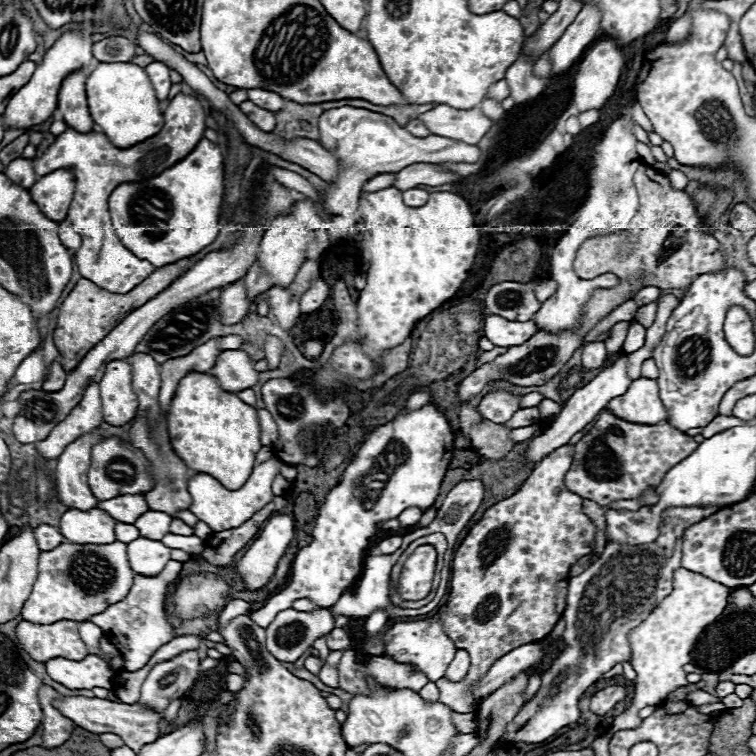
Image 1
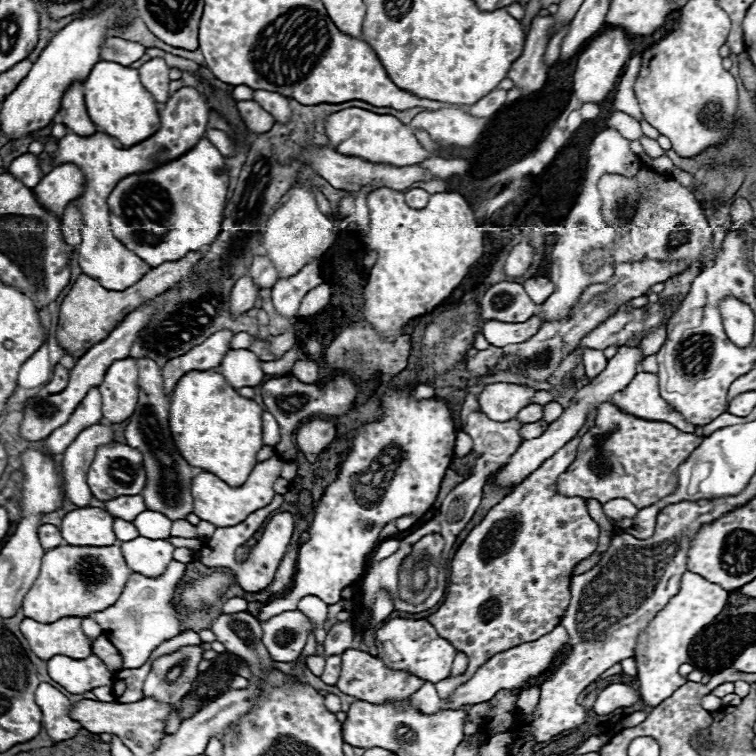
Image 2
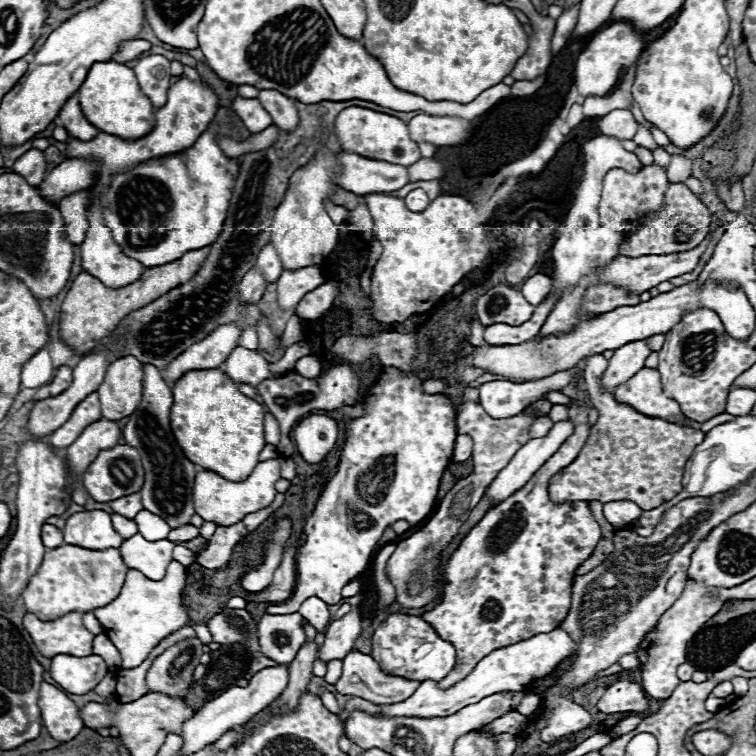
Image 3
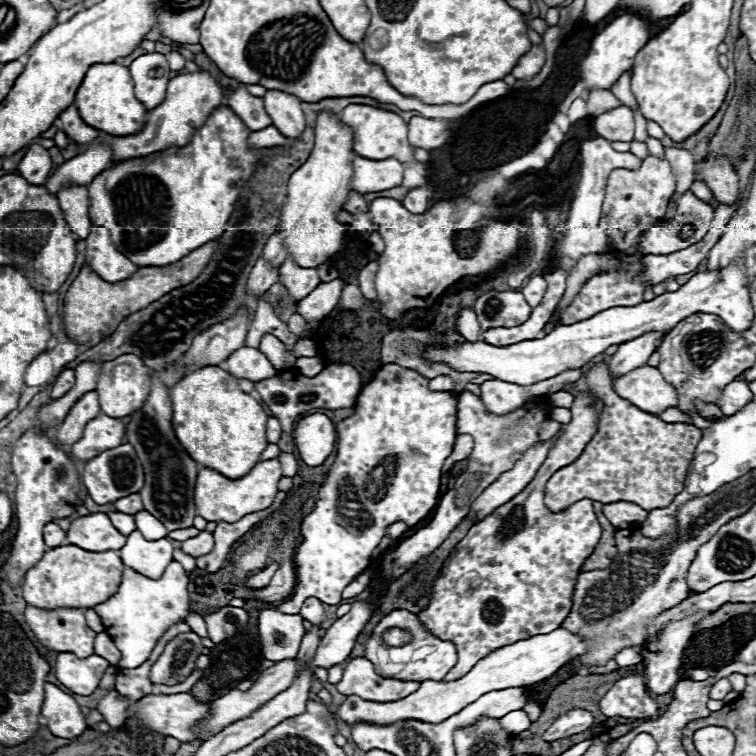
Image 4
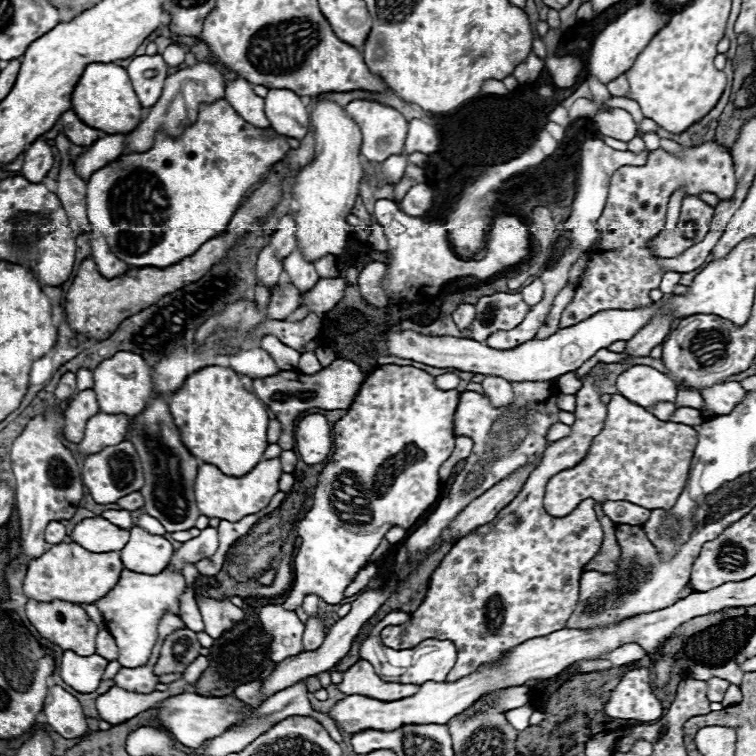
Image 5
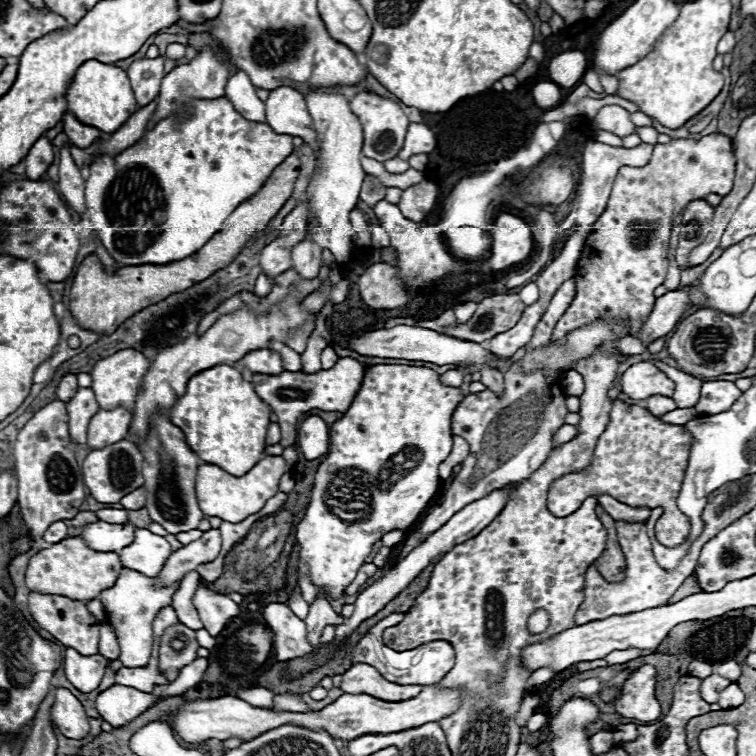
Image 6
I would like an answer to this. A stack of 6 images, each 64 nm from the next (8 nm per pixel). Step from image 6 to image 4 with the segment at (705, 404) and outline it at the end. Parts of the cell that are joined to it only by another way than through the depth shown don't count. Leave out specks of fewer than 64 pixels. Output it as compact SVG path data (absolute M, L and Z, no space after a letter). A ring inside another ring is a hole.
M734 380L726 388L722 388L716 406L722 410L724 416L732 416L734 412L738 412L738 408L742 408L742 404L746 404L746 400L752 400L752 398L754 394L748 390L748 386L744 382Z

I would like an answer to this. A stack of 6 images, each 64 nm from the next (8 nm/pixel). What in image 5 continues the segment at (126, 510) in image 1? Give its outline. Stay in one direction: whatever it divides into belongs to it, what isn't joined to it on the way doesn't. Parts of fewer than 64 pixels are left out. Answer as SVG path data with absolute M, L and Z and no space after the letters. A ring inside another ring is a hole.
M132 492L130 496L124 496L122 500L118 500L118 506L122 508L122 510L140 510L142 506L144 506L144 498L142 498L142 494L140 492Z

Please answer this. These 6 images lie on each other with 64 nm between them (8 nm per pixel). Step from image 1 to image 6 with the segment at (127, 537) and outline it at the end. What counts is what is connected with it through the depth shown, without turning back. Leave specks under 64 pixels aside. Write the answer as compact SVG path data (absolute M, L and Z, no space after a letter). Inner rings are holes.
M102 508L96 512L96 516L98 516L98 520L110 522L110 524L126 524L128 522L126 510L118 510L118 508Z

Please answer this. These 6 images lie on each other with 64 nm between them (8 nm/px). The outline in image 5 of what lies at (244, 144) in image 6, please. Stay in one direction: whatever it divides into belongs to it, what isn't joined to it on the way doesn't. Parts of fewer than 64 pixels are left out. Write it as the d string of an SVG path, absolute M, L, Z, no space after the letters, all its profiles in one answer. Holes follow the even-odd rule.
M226 100L202 104L198 120L178 138L172 138L166 132L156 132L154 144L148 152L122 154L118 160L108 162L90 176L86 192L90 226L104 234L110 250L128 266L166 268L190 256L190 252L196 252L206 240L218 236L218 232L224 232L242 198L288 154L288 150L288 136L248 124Z

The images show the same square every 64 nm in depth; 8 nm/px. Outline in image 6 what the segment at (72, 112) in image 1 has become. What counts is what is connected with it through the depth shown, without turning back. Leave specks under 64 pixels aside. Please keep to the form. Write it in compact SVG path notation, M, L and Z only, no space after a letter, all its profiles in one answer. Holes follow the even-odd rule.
M70 112L64 116L64 132L70 138L70 142L78 148L88 148L100 138L98 128L92 128L92 126L86 126L86 124L78 122Z

